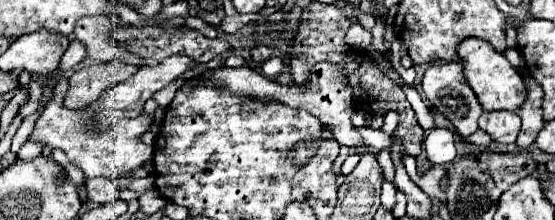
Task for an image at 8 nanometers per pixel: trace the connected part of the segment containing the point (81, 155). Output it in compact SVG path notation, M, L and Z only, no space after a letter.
M60 80L54 88L54 98L46 104L42 116L36 122L36 128L30 136L30 140L40 142L40 144L50 144L52 148L60 148L66 152L66 156L78 166L82 168L82 172L86 174L86 178L96 178L96 176L104 176L110 180L120 178L126 172L132 172L140 166L144 166L146 162L152 160L154 156L154 148L146 146L140 136L144 132L148 132L152 118L154 118L154 110L158 108L158 104L154 100L148 100L148 108L142 112L142 116L134 118L134 120L120 120L118 124L114 124L114 128L110 132L98 134L92 128L92 112L90 108L84 110L68 110L62 108L62 96L66 96L66 88L68 82Z

